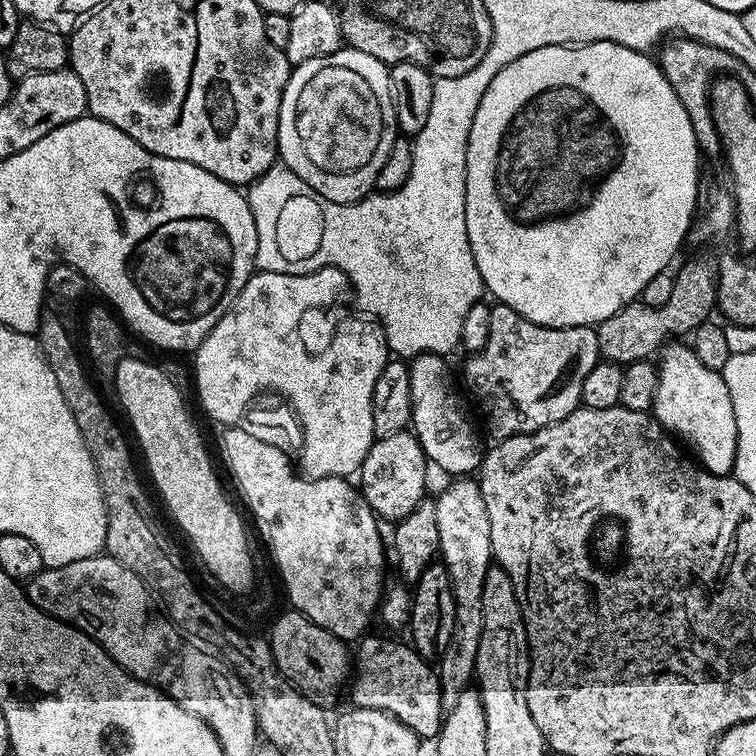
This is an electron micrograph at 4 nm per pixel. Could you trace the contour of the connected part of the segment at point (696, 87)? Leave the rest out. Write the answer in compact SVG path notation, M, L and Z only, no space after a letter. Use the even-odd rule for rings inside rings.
M672 38L659 49L658 63L666 82L678 94L678 102L686 110L690 118L690 126L694 126L694 138L699 146L703 159L720 160L722 156L722 141L716 123L712 117L712 105L710 103L710 89L712 81L721 74L735 73L738 62L726 50L718 50L714 46L706 46L697 40L687 38Z

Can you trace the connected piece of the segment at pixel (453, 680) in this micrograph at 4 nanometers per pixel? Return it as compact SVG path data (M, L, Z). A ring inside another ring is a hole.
M456 478L444 488L441 496L435 497L438 510L438 538L440 539L439 559L448 572L454 594L454 634L450 634L450 643L438 661L438 675L440 678L440 693L445 709L452 708L458 702L462 690L466 690L473 683L476 674L476 659L478 646L482 642L482 585L486 582L486 570L494 567L492 547L490 546L490 518L486 514L486 502L482 502L482 490L479 483L472 478Z

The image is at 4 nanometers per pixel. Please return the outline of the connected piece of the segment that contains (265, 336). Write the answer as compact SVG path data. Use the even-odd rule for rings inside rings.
M336 267L319 268L305 276L294 274L274 274L257 271L246 282L246 286L236 295L236 302L224 317L210 330L210 334L195 349L196 356L196 392L200 395L200 404L204 412L220 426L232 426L243 421L245 412L252 407L253 401L261 394L287 393L299 409L307 431L308 452L304 457L301 473L309 479L318 477L351 477L359 473L360 463L366 458L372 441L376 436L372 417L372 395L374 382L388 364L390 349L384 337L384 329L375 319L366 318L361 324L348 324L336 344L320 356L320 360L308 360L300 347L288 336L288 331L296 324L300 308L310 303L313 294L326 294L346 280L345 274Z

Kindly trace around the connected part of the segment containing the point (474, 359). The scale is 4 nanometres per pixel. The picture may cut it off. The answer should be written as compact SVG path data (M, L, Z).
M497 303L490 314L490 338L486 338L486 346L480 352L471 353L467 359L464 364L464 380L462 376L463 387L466 392L468 387L467 395L470 400L472 395L473 402L484 415L483 431L488 431L493 436L491 439L499 442L511 436L537 432L554 422L562 422L562 418L581 407L582 382L586 382L586 374L594 370L601 354L595 327L587 324L569 328L538 326L522 318L522 314L510 310L510 306Z

